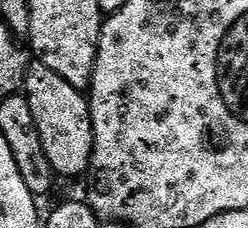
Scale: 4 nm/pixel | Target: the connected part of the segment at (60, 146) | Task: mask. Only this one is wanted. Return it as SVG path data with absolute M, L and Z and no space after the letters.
M34 62L26 69L24 95L39 128L44 154L55 173L59 177L85 177L90 171L96 130L90 117L90 101L84 95L83 89L64 82L64 78L60 78L60 74L56 74L56 70L52 70L47 64Z

